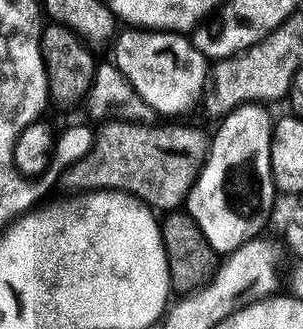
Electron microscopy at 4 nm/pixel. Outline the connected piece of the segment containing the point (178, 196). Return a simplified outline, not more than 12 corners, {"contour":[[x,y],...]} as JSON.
{"contour":[[104,121],[61,182],[180,209],[210,152],[191,126]]}

